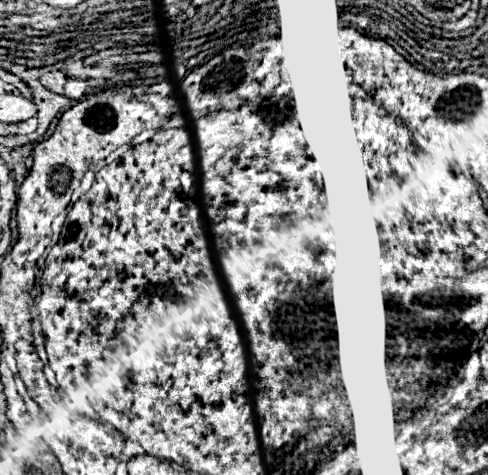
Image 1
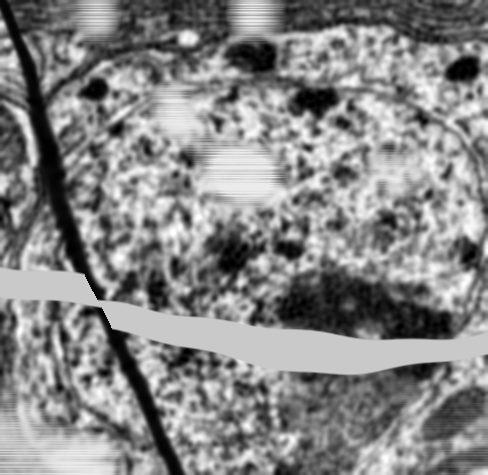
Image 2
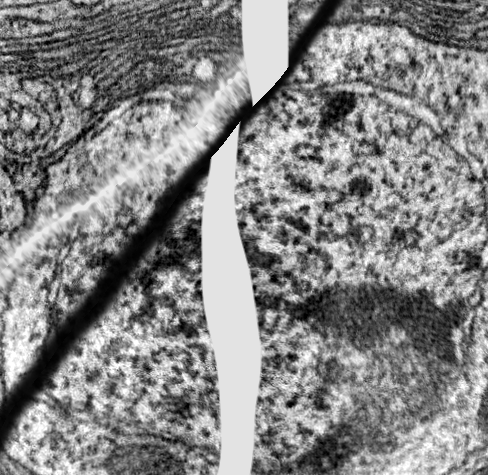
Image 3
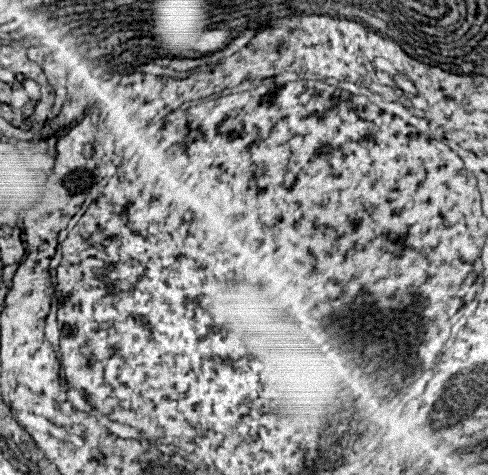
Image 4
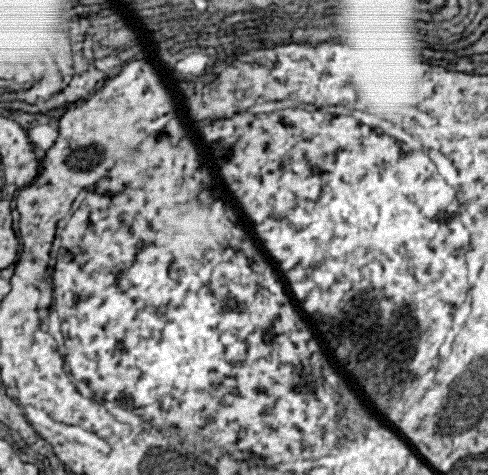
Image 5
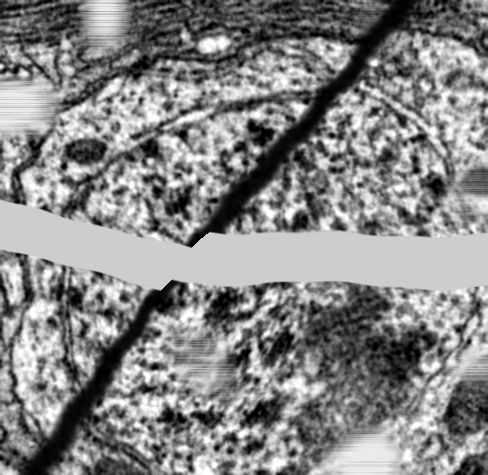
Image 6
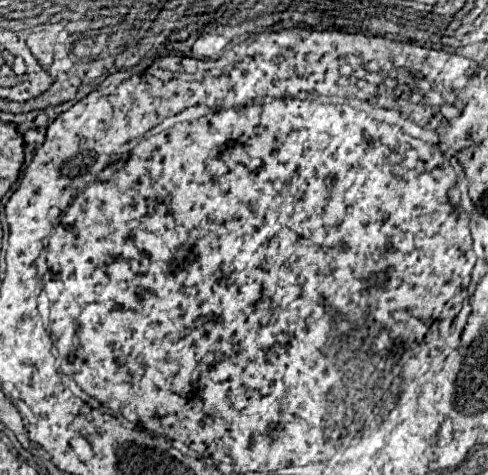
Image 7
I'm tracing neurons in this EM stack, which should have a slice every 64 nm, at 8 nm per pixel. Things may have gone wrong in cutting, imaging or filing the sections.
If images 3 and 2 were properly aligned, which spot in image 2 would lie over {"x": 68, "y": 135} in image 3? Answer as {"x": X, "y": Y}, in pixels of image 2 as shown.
{"x": 51, "y": 83}

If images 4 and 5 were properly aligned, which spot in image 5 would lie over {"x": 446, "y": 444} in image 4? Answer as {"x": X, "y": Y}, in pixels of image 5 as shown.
{"x": 453, "y": 454}

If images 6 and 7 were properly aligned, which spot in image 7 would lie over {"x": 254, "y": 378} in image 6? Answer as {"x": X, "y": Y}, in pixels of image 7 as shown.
{"x": 274, "y": 363}

